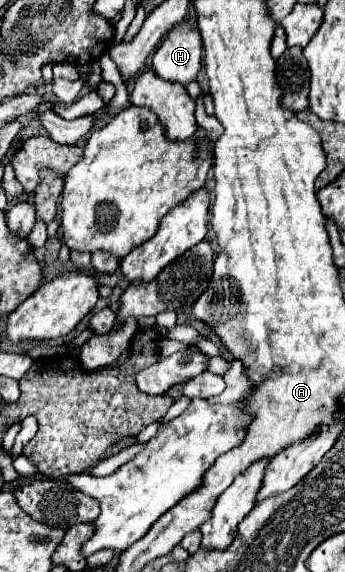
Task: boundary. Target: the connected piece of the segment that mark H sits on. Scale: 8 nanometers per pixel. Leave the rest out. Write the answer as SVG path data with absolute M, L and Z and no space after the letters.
M186 21L178 23L170 35L160 43L152 57L152 71L172 83L188 85L196 81L196 75L202 67L202 39L196 29Z

